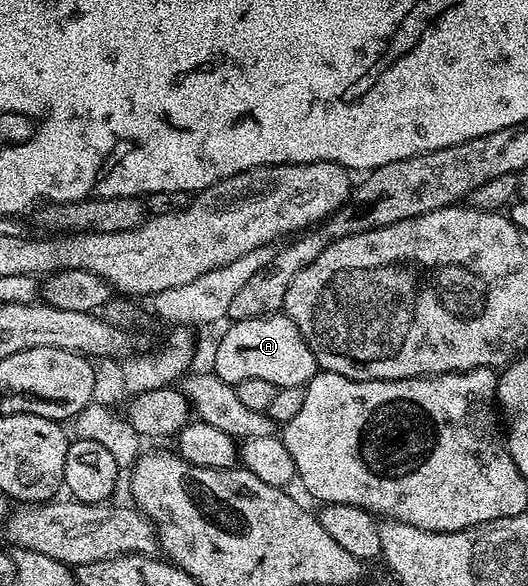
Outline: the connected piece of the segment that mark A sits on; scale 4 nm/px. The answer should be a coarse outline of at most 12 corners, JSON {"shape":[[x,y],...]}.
{"shape":[[294,320],[232,322],[212,354],[224,382],[303,387],[318,373]]}

